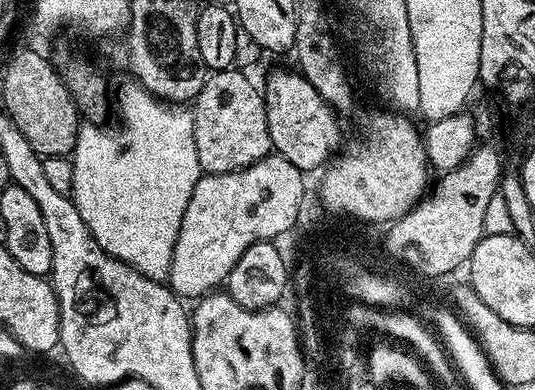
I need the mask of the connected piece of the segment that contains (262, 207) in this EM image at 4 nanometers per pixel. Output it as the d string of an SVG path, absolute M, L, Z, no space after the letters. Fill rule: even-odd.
M271 154L260 162L235 172L215 172L199 176L180 222L180 234L176 238L170 263L169 287L182 298L201 298L213 293L219 286L227 283L229 272L250 246L262 241L274 242L278 235L291 231L296 225L302 204L302 175L303 172L292 166L292 162L280 155Z

